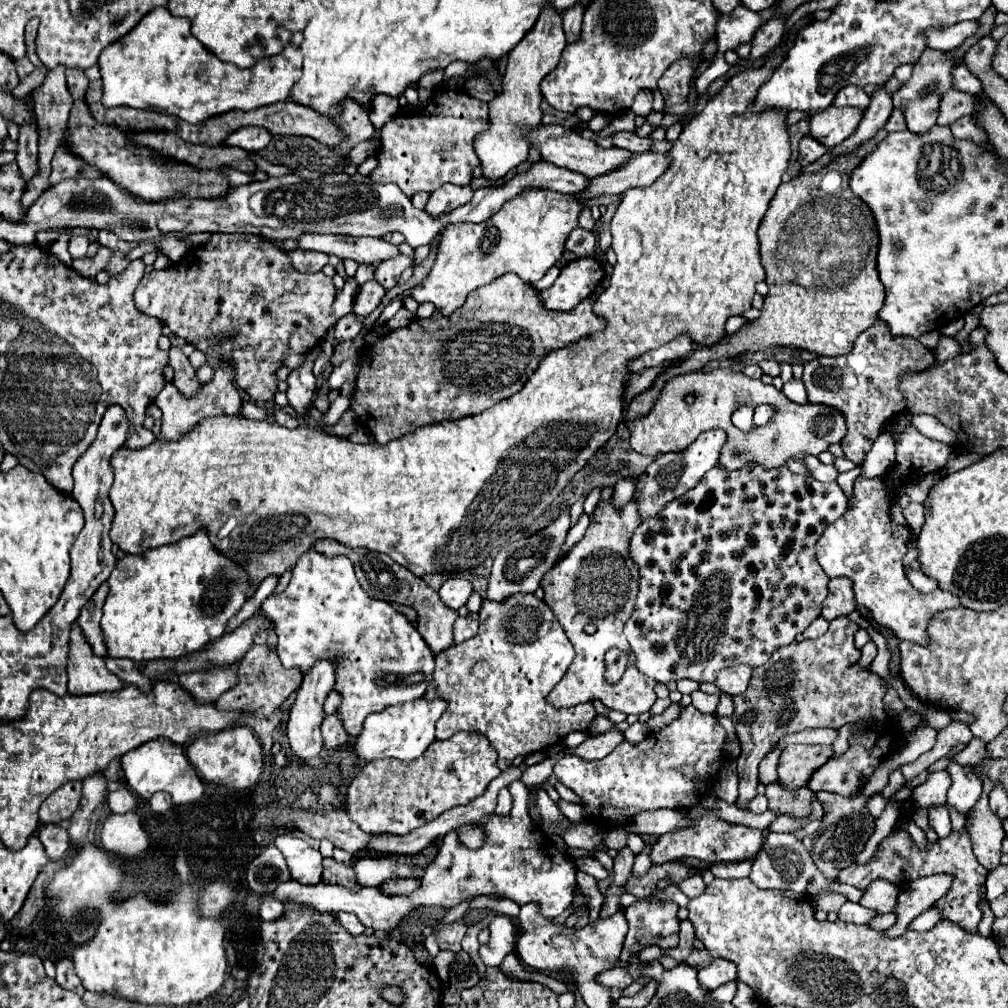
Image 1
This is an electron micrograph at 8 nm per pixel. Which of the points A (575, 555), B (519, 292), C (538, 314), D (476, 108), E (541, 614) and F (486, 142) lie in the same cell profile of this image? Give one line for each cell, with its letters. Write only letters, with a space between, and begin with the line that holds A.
A
B C
D
E
F

